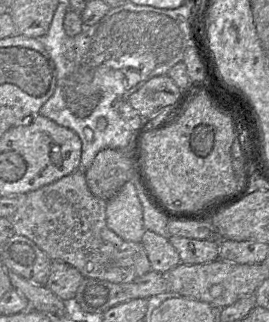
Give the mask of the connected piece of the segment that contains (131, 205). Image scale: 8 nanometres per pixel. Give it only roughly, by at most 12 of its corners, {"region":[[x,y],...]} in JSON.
{"region":[[130,180],[107,202],[106,223],[141,242],[142,205]]}

